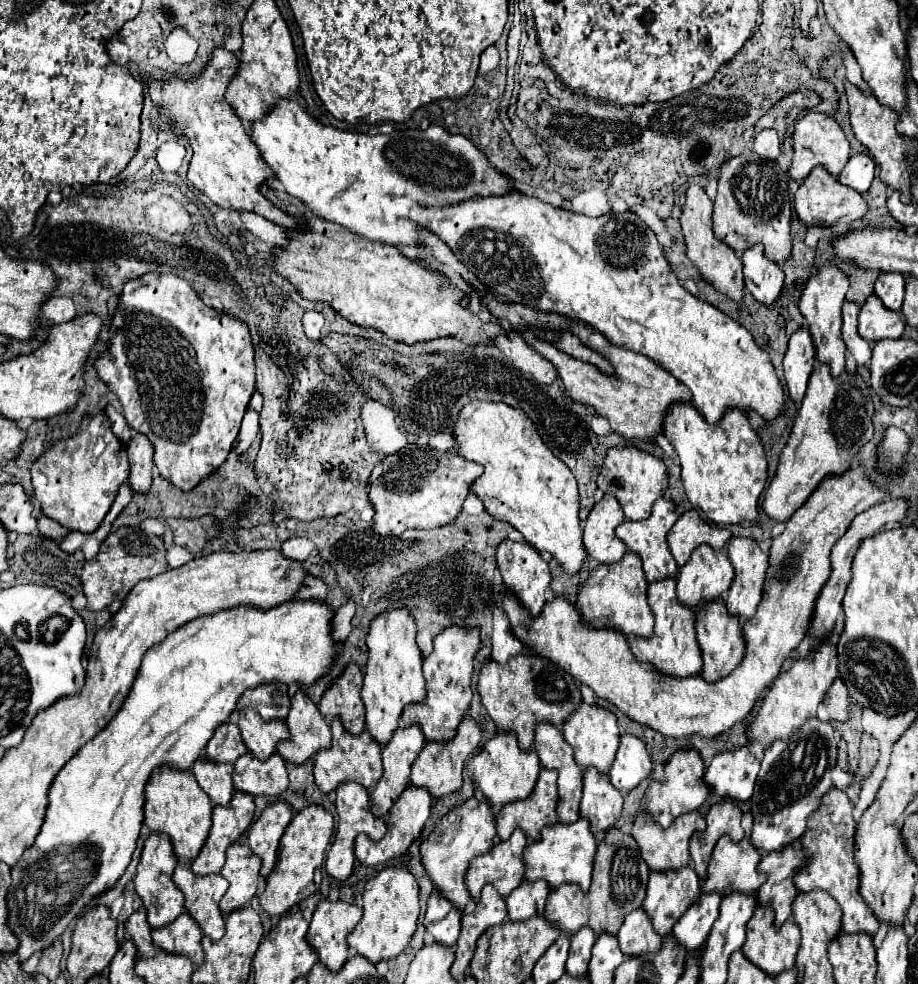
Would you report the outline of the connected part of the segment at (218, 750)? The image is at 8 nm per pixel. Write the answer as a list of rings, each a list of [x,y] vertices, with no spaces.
[[[235,717],[219,725],[215,735],[209,739],[205,747],[205,757],[211,761],[219,761],[219,763],[235,763],[243,753],[247,753],[247,747],[241,739]]]

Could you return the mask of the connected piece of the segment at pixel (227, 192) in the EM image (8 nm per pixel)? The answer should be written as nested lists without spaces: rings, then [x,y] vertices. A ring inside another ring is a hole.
[[[217,45],[197,77],[181,79],[175,73],[159,73],[157,77],[151,77],[147,71],[141,73],[149,81],[151,99],[159,107],[163,121],[171,125],[175,135],[185,137],[193,147],[189,181],[219,207],[253,211],[277,225],[295,229],[299,221],[277,209],[269,199],[259,193],[259,187],[267,181],[267,177],[273,175],[273,171],[267,167],[259,149],[245,133],[241,119],[237,117],[233,107],[225,101],[225,89],[235,77],[237,67],[237,55],[233,55],[223,45]],[[161,75],[165,75],[167,79],[163,79]]]

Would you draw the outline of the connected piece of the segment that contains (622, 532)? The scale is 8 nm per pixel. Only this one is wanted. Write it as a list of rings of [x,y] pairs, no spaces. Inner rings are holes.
[[[657,499],[655,505],[653,505],[653,513],[649,519],[645,521],[625,521],[617,527],[617,537],[637,555],[641,555],[643,559],[643,571],[647,575],[647,581],[653,583],[653,581],[661,581],[661,579],[667,579],[667,577],[675,577],[677,575],[677,563],[669,551],[669,545],[667,545],[667,533],[671,531],[673,523],[679,519],[679,513],[677,513],[677,507],[673,501],[669,499]]]

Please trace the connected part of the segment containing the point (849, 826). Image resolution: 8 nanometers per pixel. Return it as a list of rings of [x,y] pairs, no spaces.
[[[831,787],[829,793],[825,793],[825,799],[821,801],[821,807],[809,815],[807,831],[799,839],[801,849],[807,853],[807,861],[801,865],[801,869],[795,871],[793,883],[799,891],[813,891],[823,889],[827,891],[843,909],[843,931],[845,933],[869,933],[875,935],[879,929],[879,921],[875,913],[865,905],[865,901],[859,895],[859,869],[853,859],[853,847],[855,847],[855,819],[853,819],[855,805],[847,797],[845,791]]]

